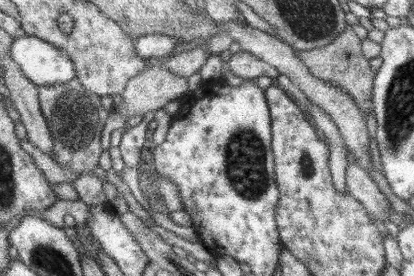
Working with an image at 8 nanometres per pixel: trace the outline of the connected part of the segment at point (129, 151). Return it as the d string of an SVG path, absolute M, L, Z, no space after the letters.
M148 111L142 117L139 124L123 133L118 146L126 167L138 168L138 163L141 161L141 149L148 145L145 141L145 132L148 129L148 123L155 119L155 114L153 111Z

